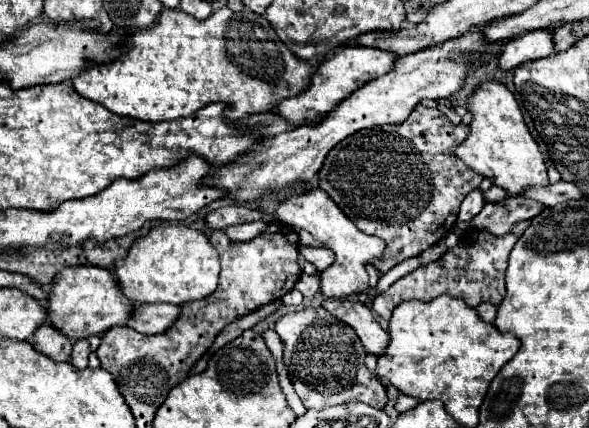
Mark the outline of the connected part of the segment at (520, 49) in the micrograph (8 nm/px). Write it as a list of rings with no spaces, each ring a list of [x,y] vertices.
[[[536,30],[534,34],[526,34],[522,38],[506,42],[506,46],[502,48],[498,66],[502,70],[514,70],[520,64],[546,58],[550,54],[554,54],[550,34],[542,34],[542,30]]]

